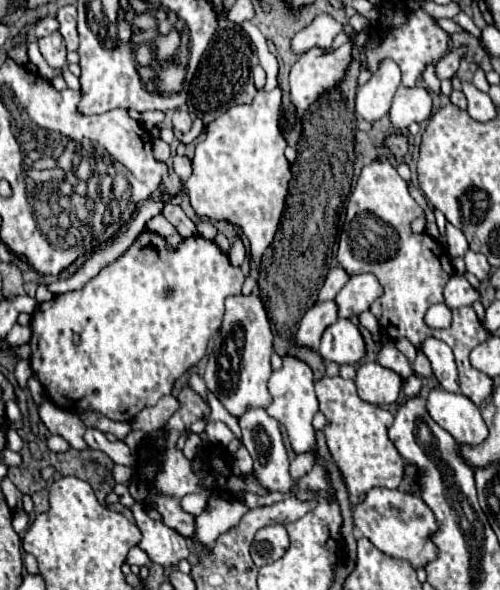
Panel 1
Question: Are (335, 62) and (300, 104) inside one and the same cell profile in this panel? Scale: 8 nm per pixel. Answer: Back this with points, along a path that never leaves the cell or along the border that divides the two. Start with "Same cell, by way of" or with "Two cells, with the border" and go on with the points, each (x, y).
Same cell, by way of (300, 98)

